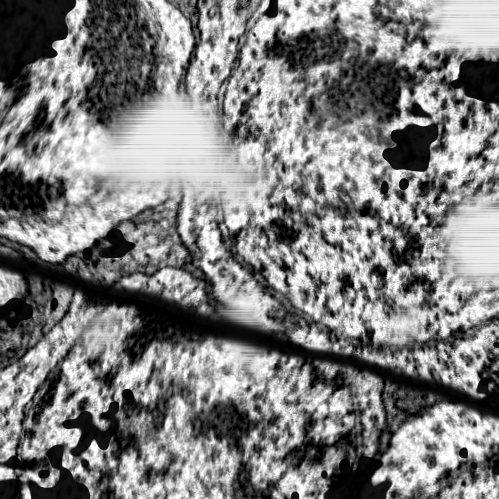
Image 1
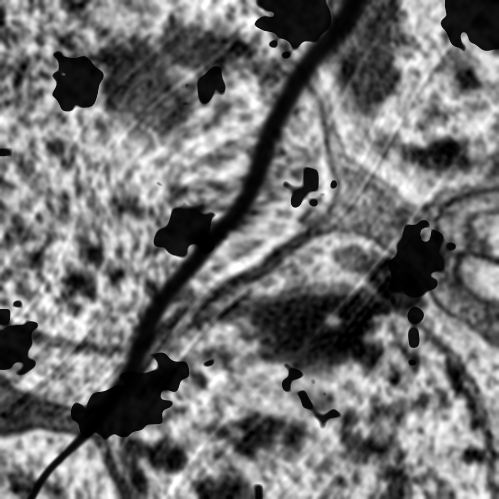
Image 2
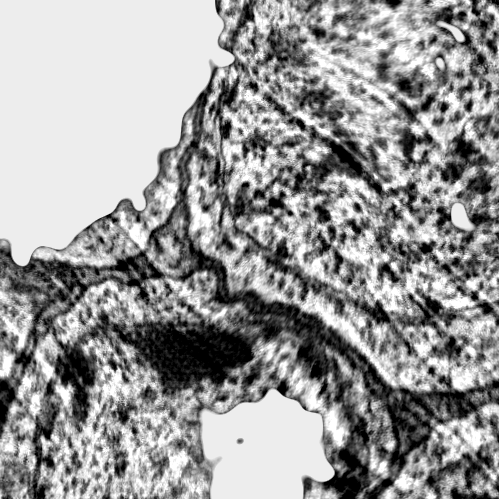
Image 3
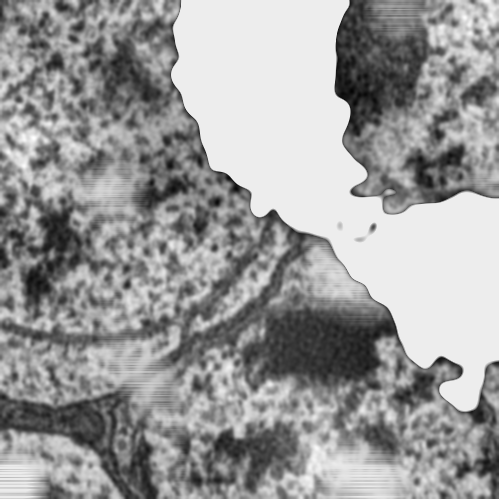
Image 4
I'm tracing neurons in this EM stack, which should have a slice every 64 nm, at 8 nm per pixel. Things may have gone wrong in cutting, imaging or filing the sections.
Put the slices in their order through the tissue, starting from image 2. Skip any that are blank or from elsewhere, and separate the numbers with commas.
2, 1, 4, 3

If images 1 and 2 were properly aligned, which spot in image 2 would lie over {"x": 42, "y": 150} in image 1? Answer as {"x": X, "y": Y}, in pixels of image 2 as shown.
{"x": 420, "y": 127}

